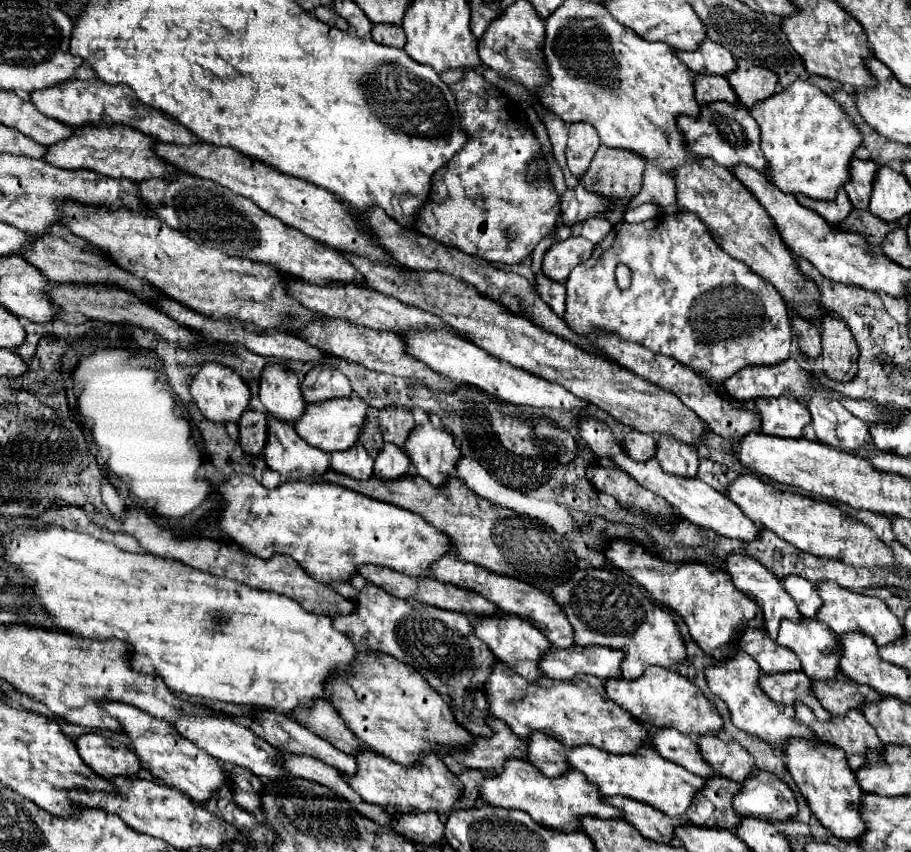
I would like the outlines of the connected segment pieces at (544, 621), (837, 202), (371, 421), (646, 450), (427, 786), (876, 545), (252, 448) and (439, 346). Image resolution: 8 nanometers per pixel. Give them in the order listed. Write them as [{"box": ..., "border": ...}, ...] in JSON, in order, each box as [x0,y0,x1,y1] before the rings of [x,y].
[{"box":[432,557,574,649],"border":[[[444,557],[438,563],[434,563],[432,567],[432,575],[438,581],[444,583],[452,583],[456,587],[464,587],[468,591],[476,591],[478,595],[484,595],[488,601],[492,601],[504,615],[516,615],[520,619],[528,619],[534,627],[538,627],[554,647],[558,649],[568,649],[574,645],[574,631],[572,625],[568,623],[568,617],[564,615],[562,607],[554,601],[552,595],[520,581],[514,577],[504,577],[504,575],[496,575],[492,571],[486,571],[484,567],[478,567],[474,563],[466,563],[466,561],[458,561],[456,557]]]},{"box":[798,189,852,225],"border":[[[840,189],[838,197],[834,201],[816,201],[816,199],[808,199],[806,195],[798,195],[798,203],[816,211],[832,225],[838,225],[840,221],[844,221],[848,217],[848,213],[852,211],[852,203],[844,189]]]},{"box":[360,409,384,459],"border":[[[370,409],[368,421],[364,425],[364,431],[360,433],[360,443],[364,445],[364,449],[368,451],[368,455],[372,459],[376,459],[378,453],[382,451],[384,439],[380,435],[380,427],[378,427],[378,409]]]},{"box":[622,431,656,463],"border":[[[630,431],[622,441],[622,449],[630,459],[644,463],[646,459],[652,459],[656,455],[656,437],[640,431]]]},{"box":[348,751,464,815],"border":[[[364,751],[364,753],[360,753],[358,757],[356,757],[356,761],[358,761],[358,771],[356,771],[356,775],[354,777],[348,777],[348,783],[352,785],[352,789],[354,791],[358,791],[358,795],[364,799],[364,801],[368,801],[368,803],[372,803],[372,805],[380,805],[380,807],[384,807],[388,813],[392,813],[392,815],[404,815],[404,813],[432,813],[432,811],[436,811],[438,815],[450,815],[452,813],[452,807],[454,807],[454,803],[464,795],[464,785],[462,785],[462,781],[442,763],[442,759],[440,757],[436,757],[436,755],[424,755],[422,759],[420,759],[420,763],[418,765],[414,765],[414,767],[404,767],[404,765],[398,765],[398,763],[392,763],[390,759],[386,759],[384,755],[378,755],[378,753],[374,753],[374,751]]]},{"box":[726,473,894,567],"border":[[[744,473],[736,477],[728,487],[726,495],[740,505],[744,515],[752,519],[756,525],[774,531],[780,539],[792,543],[800,551],[818,555],[818,557],[832,557],[842,559],[844,563],[856,567],[894,567],[892,551],[864,525],[854,523],[852,519],[844,517],[838,507],[832,507],[824,501],[814,501],[804,495],[796,495],[790,491],[778,491],[770,483],[762,481],[758,475]]]},{"box":[238,411,268,457],"border":[[[246,411],[242,419],[238,421],[240,431],[240,447],[250,457],[262,455],[266,443],[268,443],[268,419],[266,413],[260,411]]]},{"box":[404,331,588,409],"border":[[[414,331],[404,335],[406,341],[406,351],[414,355],[416,359],[424,361],[432,371],[436,371],[442,377],[450,377],[468,385],[474,385],[486,393],[492,393],[508,403],[514,405],[528,405],[528,407],[548,407],[548,409],[586,409],[588,403],[582,401],[580,397],[572,395],[568,389],[560,387],[558,383],[546,381],[538,377],[532,371],[524,371],[520,367],[512,367],[510,363],[504,363],[496,359],[492,353],[482,351],[476,347],[472,341],[456,337],[448,331]]]}]

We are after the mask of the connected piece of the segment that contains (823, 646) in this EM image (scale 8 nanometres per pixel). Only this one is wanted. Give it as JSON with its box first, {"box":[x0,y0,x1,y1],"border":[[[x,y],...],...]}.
{"box":[776,619,840,681],"border":[[[804,619],[802,623],[792,623],[792,621],[782,621],[780,625],[780,633],[776,643],[780,643],[782,647],[792,649],[804,667],[804,673],[812,679],[812,681],[830,681],[836,679],[838,671],[840,671],[840,645],[836,635],[832,635],[832,631],[828,631],[828,627],[824,627],[824,623],[818,621],[808,621]]]}

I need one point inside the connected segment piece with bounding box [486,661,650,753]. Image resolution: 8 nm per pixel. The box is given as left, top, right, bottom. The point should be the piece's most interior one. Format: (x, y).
(576, 712)

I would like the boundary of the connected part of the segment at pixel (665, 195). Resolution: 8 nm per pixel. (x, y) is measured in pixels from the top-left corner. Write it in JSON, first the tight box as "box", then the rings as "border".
{"box":[627,165,676,209],"border":[[[646,165],[644,171],[644,185],[642,191],[632,199],[632,203],[628,204],[627,209],[640,207],[642,203],[648,201],[656,201],[662,207],[670,207],[676,205],[675,184],[672,176],[662,173],[662,170],[656,165]]]}

